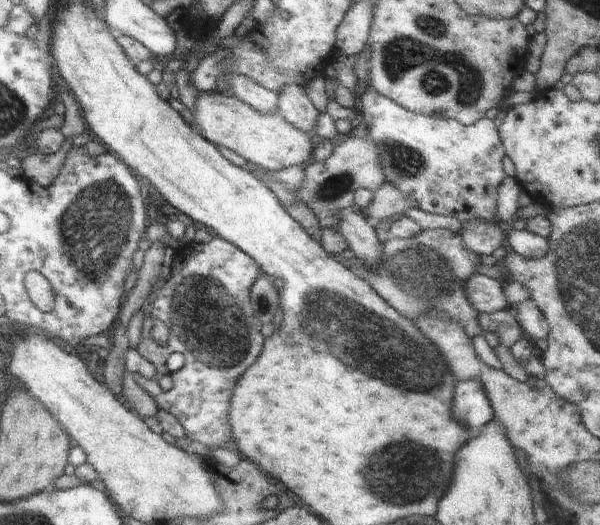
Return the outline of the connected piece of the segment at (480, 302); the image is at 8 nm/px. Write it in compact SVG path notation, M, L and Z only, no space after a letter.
M474 273L464 281L464 291L468 301L479 314L511 308L498 279Z

